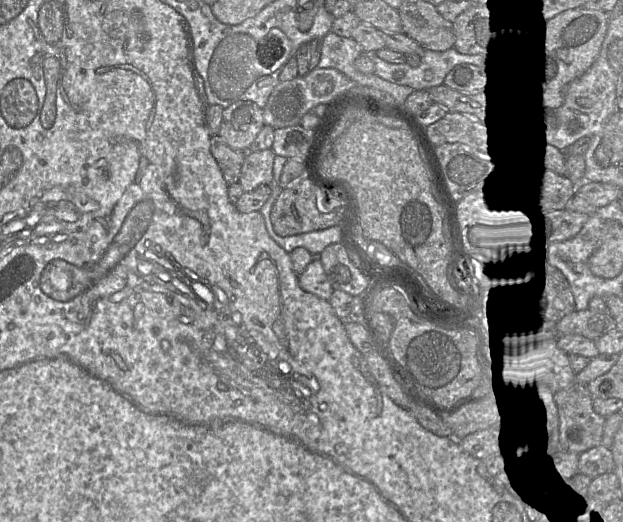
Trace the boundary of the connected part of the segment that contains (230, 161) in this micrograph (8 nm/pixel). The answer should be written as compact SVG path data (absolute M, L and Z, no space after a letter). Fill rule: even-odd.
M220 135L211 136L210 142L211 153L227 185L238 183L246 152L231 148Z

